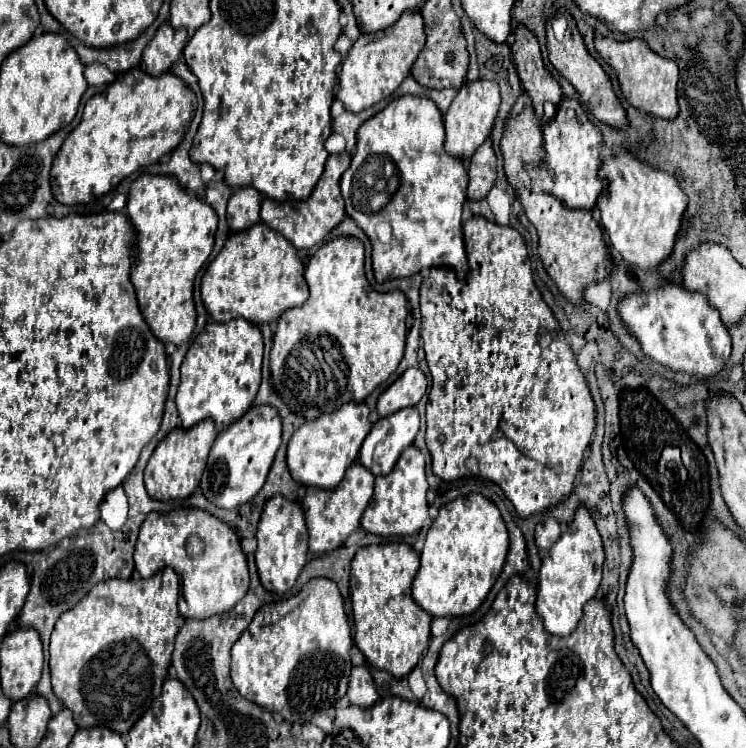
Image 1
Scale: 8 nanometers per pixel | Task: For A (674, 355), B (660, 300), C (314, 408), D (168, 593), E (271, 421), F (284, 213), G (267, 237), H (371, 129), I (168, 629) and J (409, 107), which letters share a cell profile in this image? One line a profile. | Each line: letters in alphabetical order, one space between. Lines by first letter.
A B
C
D I
E
F
G
H J

